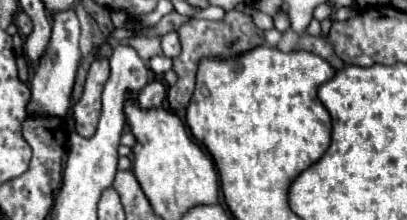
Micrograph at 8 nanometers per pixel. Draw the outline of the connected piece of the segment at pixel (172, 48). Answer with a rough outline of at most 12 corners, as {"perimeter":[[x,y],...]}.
{"perimeter":[[174,30],[162,36],[162,50],[170,58],[182,52]]}

